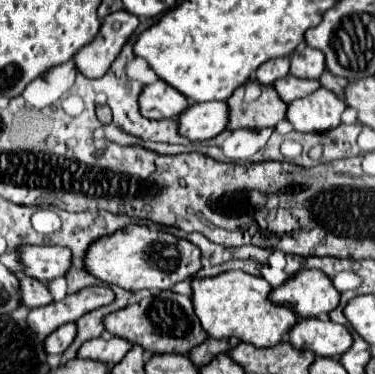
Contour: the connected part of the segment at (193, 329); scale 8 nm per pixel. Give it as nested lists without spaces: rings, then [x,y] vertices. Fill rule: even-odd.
[[[163,290],[155,296],[147,296],[137,304],[129,304],[117,312],[111,312],[103,318],[103,326],[113,336],[125,338],[133,344],[143,346],[151,354],[173,352],[173,354],[187,354],[193,346],[201,344],[207,334],[203,332],[189,296],[175,294],[171,290]]]

